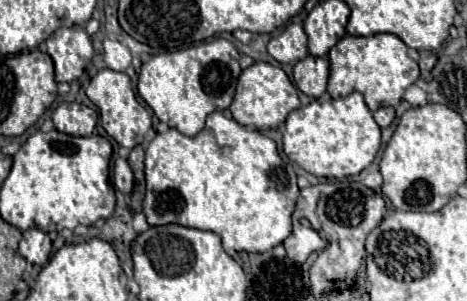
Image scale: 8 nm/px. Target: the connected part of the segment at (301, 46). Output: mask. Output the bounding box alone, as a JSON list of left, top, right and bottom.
[268,23,308,63]

